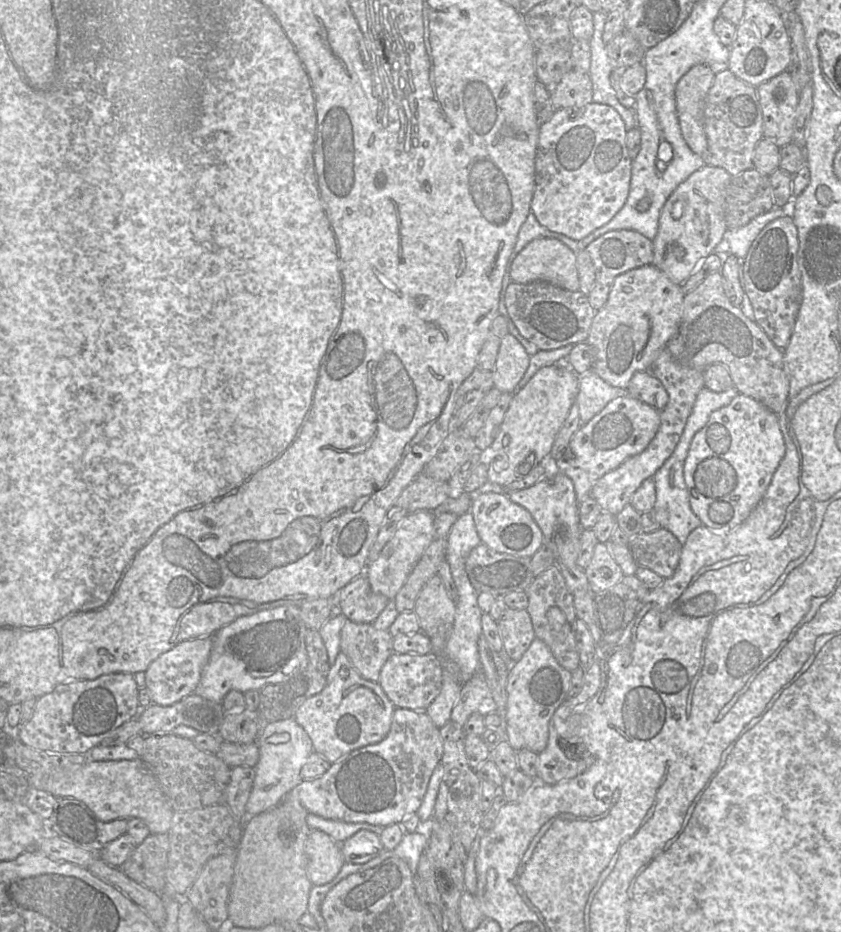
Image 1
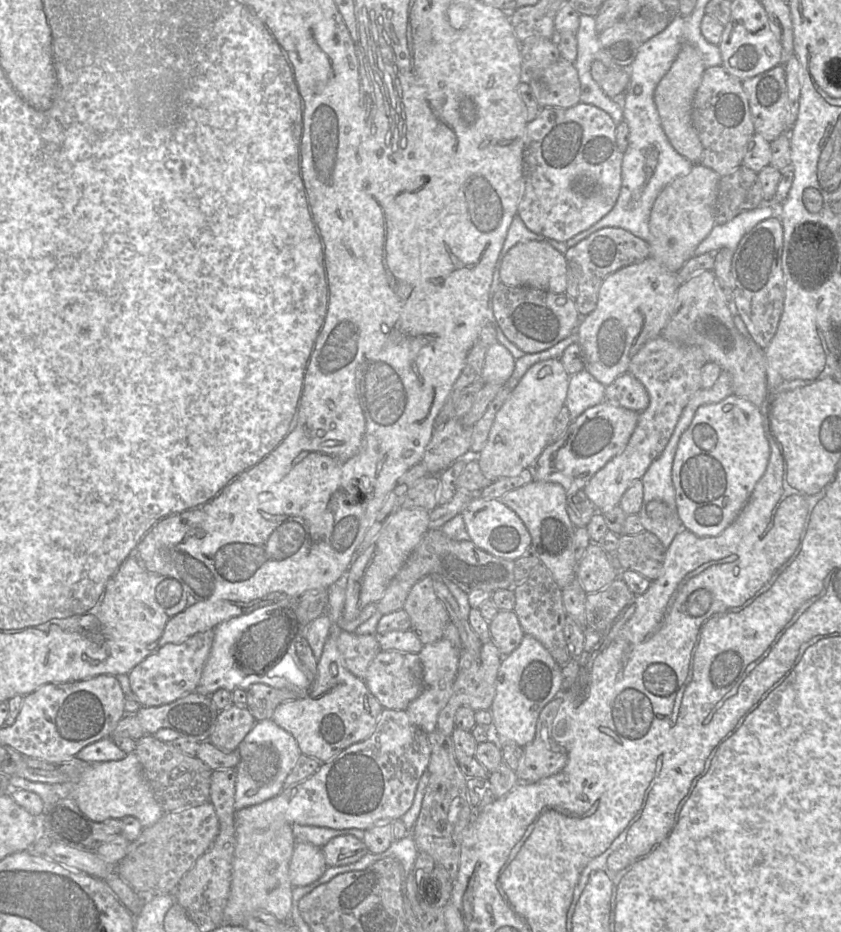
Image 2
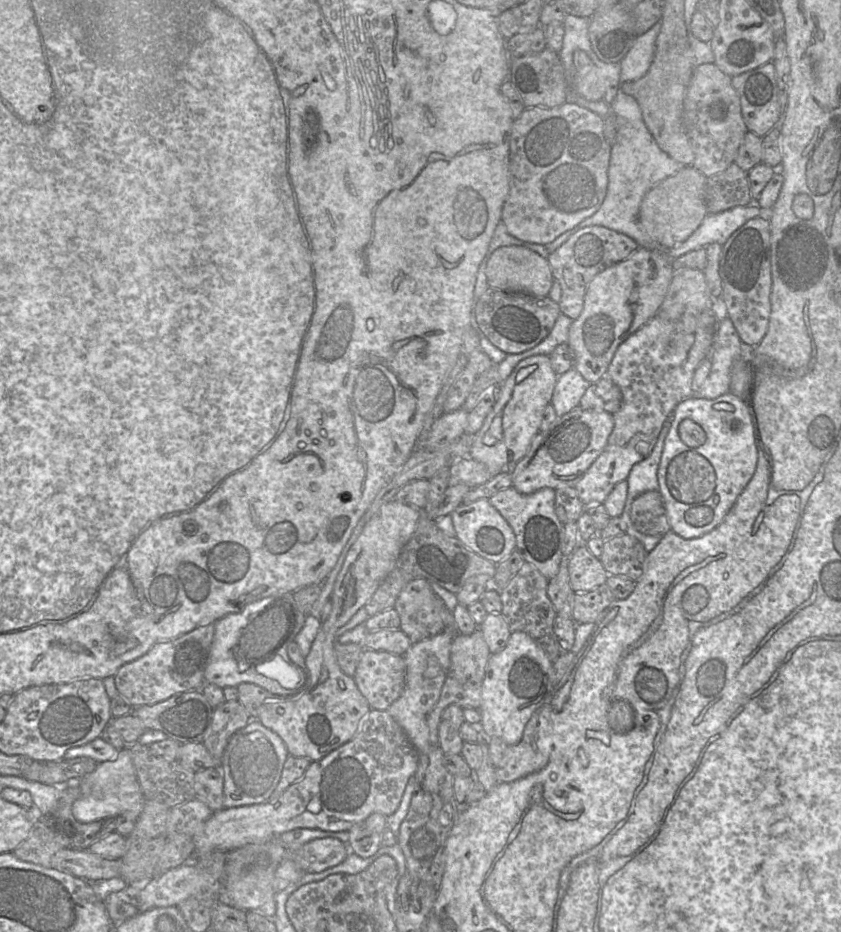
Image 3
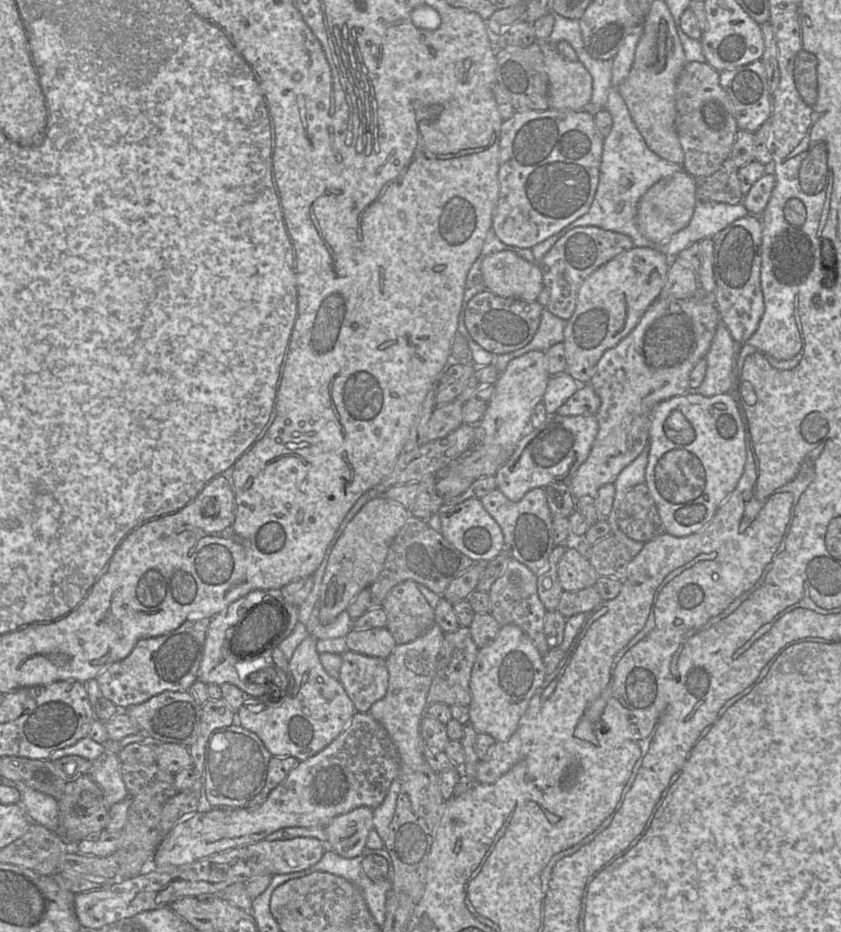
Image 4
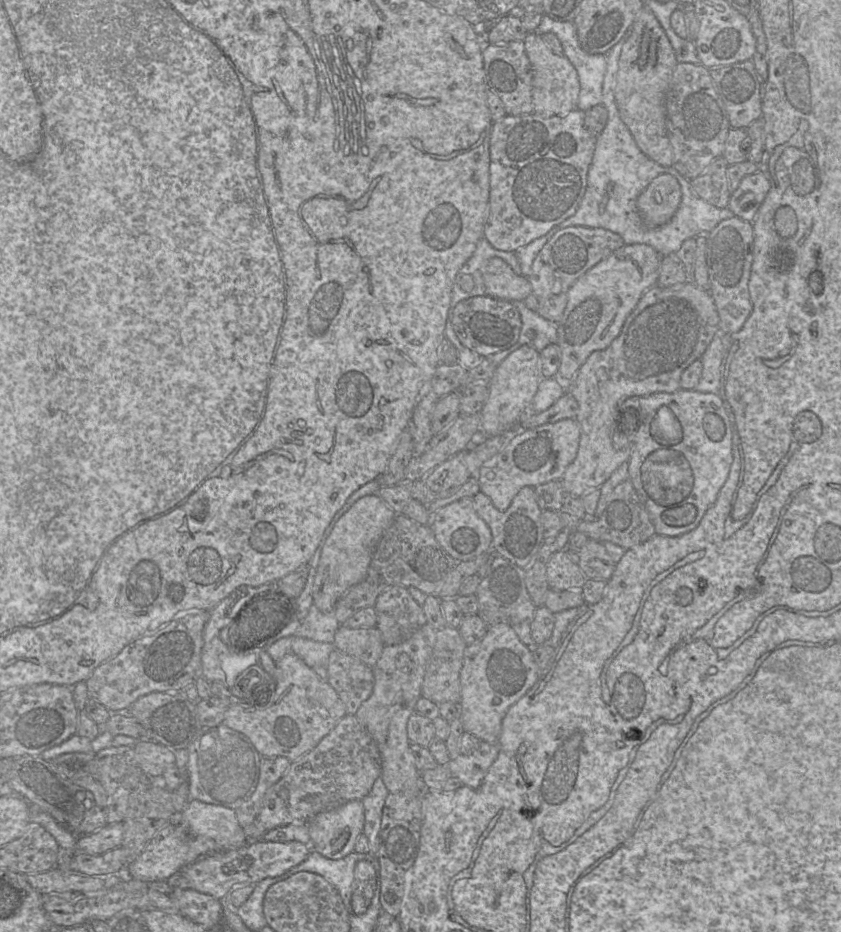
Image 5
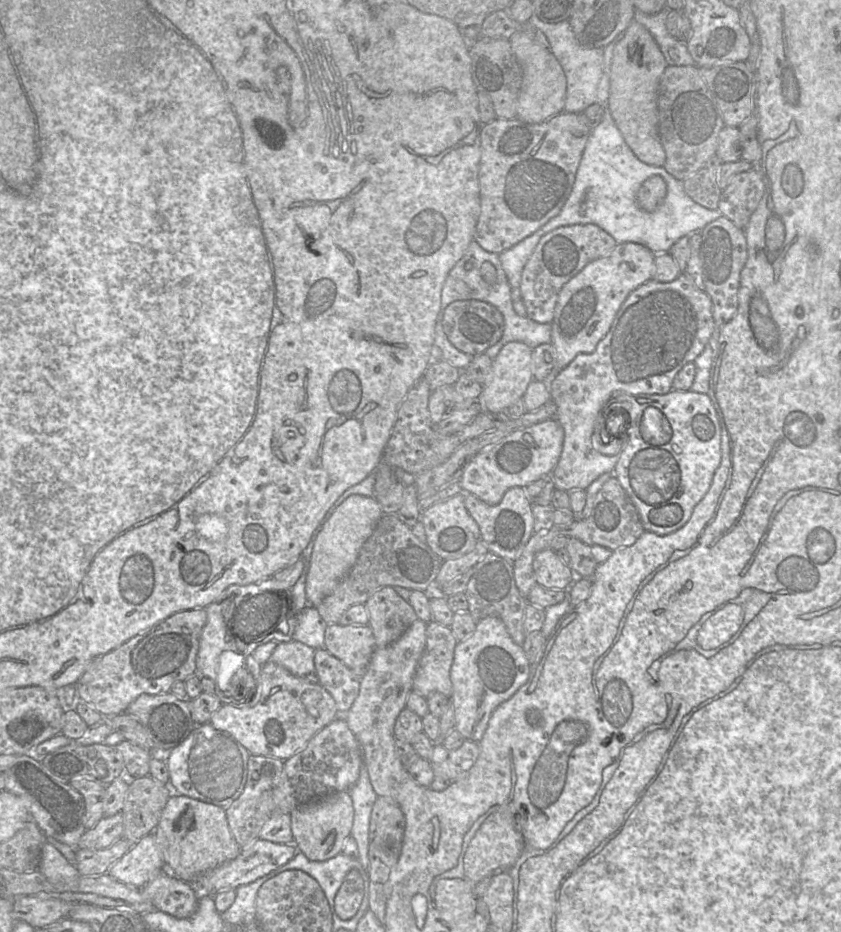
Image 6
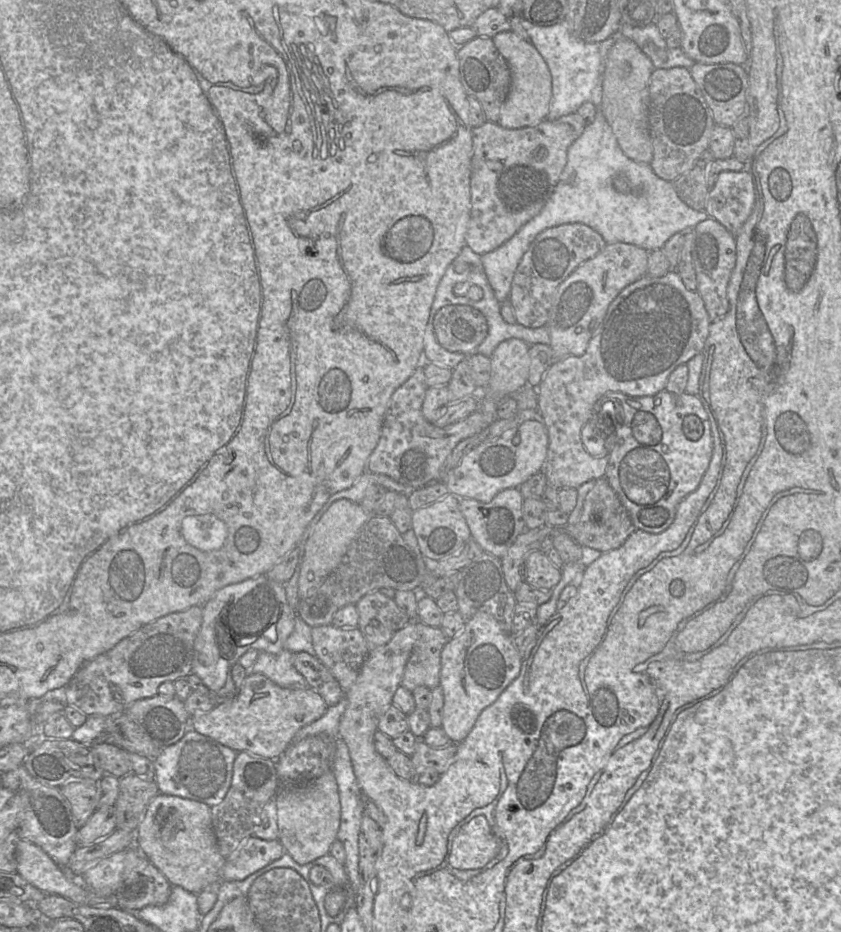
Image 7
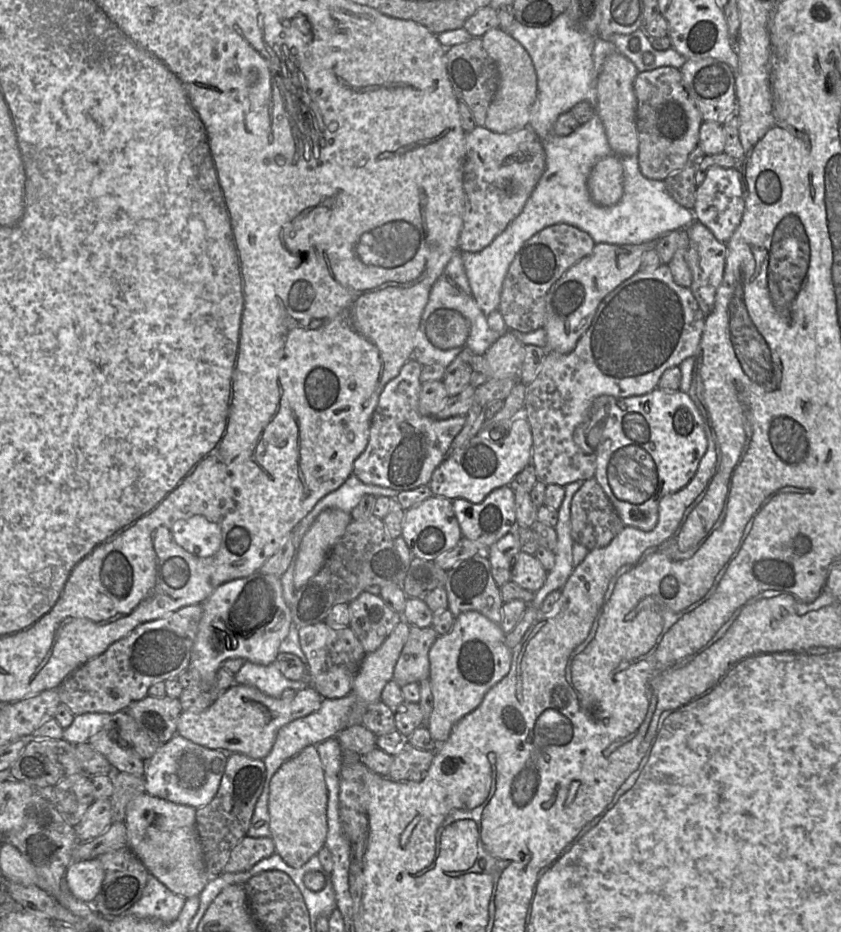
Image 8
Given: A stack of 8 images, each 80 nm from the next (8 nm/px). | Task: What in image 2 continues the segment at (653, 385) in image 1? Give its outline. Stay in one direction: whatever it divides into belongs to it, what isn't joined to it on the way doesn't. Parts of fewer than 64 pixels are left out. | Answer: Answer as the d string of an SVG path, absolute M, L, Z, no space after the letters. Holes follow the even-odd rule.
M626 372L606 386L604 401L641 412L648 407L650 399L645 386Z

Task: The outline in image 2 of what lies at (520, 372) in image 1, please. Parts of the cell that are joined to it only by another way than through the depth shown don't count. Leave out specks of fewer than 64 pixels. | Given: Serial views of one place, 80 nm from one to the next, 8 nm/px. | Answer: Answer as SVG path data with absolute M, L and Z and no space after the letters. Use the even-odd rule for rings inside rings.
M496 337L496 342L487 349L482 373L484 382L505 385L514 372L515 363L516 358Z

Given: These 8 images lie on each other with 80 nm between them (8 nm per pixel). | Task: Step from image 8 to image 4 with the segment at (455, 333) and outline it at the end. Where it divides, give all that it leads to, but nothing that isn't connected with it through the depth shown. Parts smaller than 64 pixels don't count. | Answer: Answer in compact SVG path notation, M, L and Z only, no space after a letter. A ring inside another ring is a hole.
M485 289L464 308L464 324L470 337L486 351L495 355L512 352L526 346L535 336L545 307L537 301L501 297Z

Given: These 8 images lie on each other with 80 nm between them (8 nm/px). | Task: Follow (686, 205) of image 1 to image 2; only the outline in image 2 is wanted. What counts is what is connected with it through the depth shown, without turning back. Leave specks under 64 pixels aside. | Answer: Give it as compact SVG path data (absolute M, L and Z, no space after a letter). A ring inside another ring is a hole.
M702 164L668 184L657 196L649 218L650 256L677 273L694 256L699 244L709 235L715 222L715 204L721 176Z

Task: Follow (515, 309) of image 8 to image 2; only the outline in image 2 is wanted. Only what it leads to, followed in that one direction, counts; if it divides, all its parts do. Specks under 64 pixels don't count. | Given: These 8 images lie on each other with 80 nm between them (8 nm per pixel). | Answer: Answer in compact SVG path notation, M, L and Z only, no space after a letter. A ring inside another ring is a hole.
M606 227L595 231L564 253L568 265L566 292L574 299L582 316L597 306L599 290L604 279L617 270L650 257L649 243L618 227Z

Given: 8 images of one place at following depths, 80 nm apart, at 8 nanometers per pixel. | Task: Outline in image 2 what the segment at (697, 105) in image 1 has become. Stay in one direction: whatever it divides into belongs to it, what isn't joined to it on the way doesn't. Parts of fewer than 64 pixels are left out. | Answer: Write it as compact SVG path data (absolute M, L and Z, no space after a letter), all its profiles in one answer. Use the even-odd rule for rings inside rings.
M684 44L654 92L661 125L670 144L692 164L700 163L703 153L702 144L692 123L692 104L706 68L699 52L693 46Z

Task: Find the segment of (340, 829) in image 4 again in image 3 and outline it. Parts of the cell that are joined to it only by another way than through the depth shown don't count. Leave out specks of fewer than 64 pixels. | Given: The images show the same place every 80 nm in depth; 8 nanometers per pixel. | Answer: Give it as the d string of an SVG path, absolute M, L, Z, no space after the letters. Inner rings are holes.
M374 813L349 830L347 846L350 854L370 857L382 847L382 836L387 829L387 817Z

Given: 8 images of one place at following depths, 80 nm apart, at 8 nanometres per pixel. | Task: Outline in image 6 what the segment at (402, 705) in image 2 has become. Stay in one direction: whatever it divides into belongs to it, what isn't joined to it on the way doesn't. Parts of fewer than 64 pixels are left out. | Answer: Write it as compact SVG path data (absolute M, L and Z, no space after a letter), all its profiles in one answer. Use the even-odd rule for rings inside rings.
M325 649L316 650L314 665L317 682L333 697L340 713L348 712L358 696L361 676Z

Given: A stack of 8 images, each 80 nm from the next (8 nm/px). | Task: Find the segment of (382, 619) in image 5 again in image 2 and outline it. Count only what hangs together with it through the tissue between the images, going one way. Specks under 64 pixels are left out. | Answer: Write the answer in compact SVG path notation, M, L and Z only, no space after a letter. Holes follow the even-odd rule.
M431 576L423 577L411 588L403 610L406 611L410 617L410 630L416 633L424 645L436 642L444 637L444 632L449 622L449 616L444 605L435 593Z

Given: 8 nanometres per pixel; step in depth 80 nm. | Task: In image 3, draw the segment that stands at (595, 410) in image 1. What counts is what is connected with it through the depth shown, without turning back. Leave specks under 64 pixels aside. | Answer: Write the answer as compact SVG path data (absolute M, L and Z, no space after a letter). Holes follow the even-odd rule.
M575 368L557 378L551 405L557 416L564 415L579 406L580 400L591 385Z

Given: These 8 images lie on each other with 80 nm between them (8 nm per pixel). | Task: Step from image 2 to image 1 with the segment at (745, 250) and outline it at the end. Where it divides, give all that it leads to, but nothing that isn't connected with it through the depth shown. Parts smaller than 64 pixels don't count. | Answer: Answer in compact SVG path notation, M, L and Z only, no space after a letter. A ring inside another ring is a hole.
M786 215L766 224L751 244L747 255L741 259L741 282L745 297L753 308L753 320L781 349L784 349L790 341L803 299L804 277L799 266L797 252L797 227L792 216Z

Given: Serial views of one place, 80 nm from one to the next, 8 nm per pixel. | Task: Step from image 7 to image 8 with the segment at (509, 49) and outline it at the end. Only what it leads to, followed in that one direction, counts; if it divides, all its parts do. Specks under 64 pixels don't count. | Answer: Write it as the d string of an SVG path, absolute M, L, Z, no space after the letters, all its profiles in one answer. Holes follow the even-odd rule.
M501 28L487 31L481 40L483 48L496 63L500 77L496 94L488 108L483 126L499 134L527 127L538 92L537 75L531 57L517 40Z

